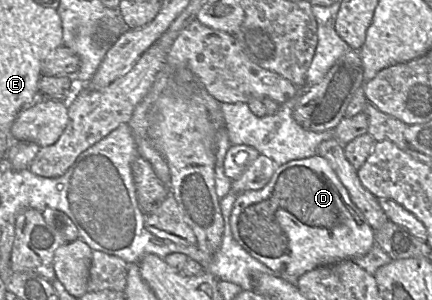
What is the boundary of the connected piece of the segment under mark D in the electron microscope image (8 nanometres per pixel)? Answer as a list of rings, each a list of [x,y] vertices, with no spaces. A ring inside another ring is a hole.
[[[317,154],[279,165],[262,189],[240,193],[230,215],[230,228],[235,241],[254,259],[292,281],[317,267],[361,257],[375,245],[375,231],[353,204],[328,161]]]

